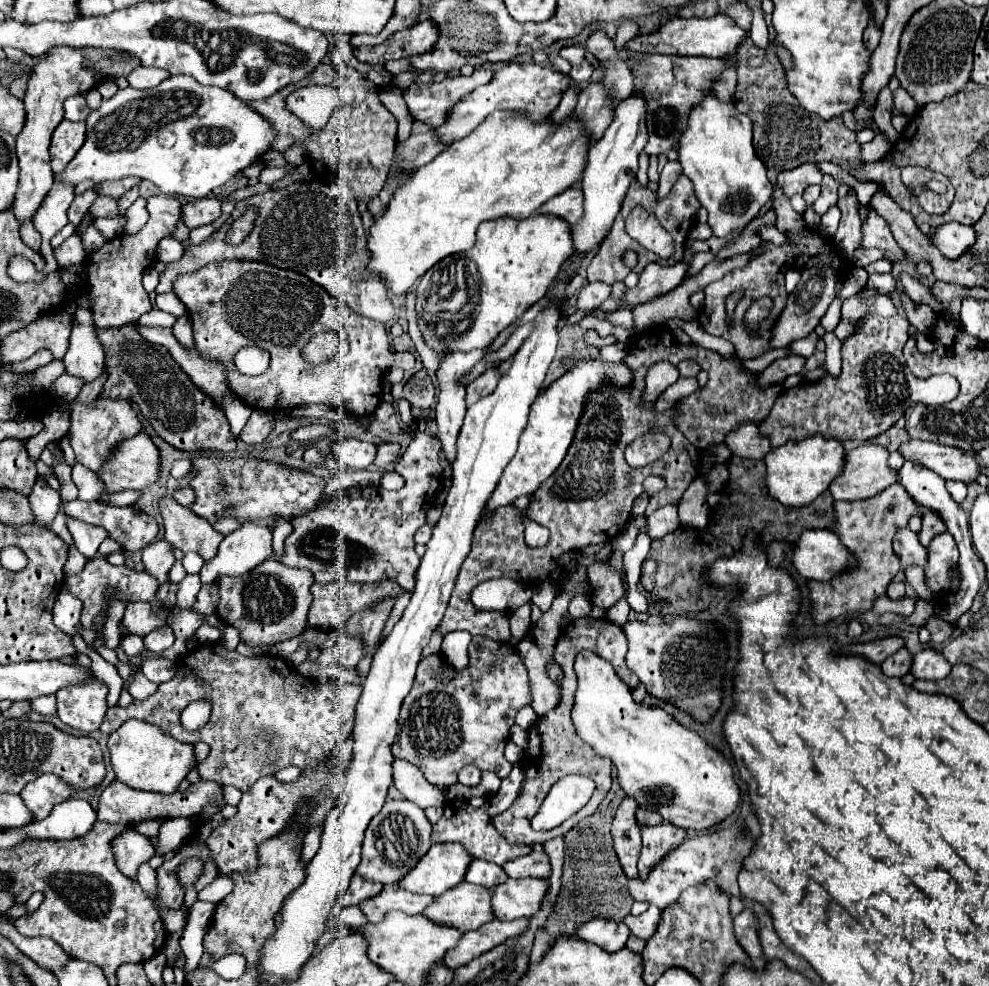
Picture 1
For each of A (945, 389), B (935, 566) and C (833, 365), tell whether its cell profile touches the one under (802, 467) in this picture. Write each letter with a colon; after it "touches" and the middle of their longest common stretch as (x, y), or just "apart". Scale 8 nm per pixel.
A: touches (810, 436)
B: apart
C: apart

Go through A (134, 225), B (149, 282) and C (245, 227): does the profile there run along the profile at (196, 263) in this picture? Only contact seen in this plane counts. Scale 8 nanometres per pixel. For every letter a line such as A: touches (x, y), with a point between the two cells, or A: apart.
A: apart
B: touches (158, 277)
C: touches (246, 236)

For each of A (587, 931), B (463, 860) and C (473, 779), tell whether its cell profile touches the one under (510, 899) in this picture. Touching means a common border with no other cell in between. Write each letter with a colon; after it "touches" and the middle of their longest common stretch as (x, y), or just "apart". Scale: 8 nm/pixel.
A: apart
B: apart
C: apart

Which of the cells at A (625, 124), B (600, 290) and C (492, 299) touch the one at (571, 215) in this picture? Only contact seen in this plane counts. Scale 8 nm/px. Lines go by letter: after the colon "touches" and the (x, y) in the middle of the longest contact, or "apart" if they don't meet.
A: touches (583, 206)
B: apart
C: touches (556, 215)

